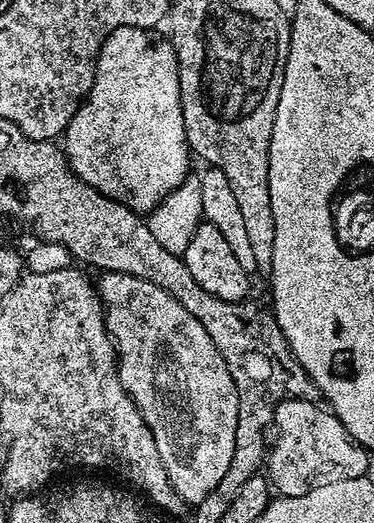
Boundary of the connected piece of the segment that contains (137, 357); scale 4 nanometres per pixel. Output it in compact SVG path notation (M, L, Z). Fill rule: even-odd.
M106 272L99 278L102 279L97 279L96 289L102 300L106 330L113 338L116 347L120 384L138 405L138 410L144 416L146 426L152 432L152 440L156 440L156 452L160 452L160 460L168 472L172 488L185 503L196 504L200 500L204 500L204 496L208 496L208 492L212 492L216 488L216 484L220 484L224 472L228 472L228 464L232 460L232 452L236 448L238 393L236 392L236 384L232 380L232 372L228 372L228 364L224 364L224 356L220 356L216 344L212 344L212 336L208 336L208 332L204 332L204 324L200 324L200 320L196 320L196 316L192 316L192 312L188 312L188 308L184 308L184 304L180 304L175 298L168 296L168 292L164 292L164 288L156 288L156 284L148 284L131 274Z

